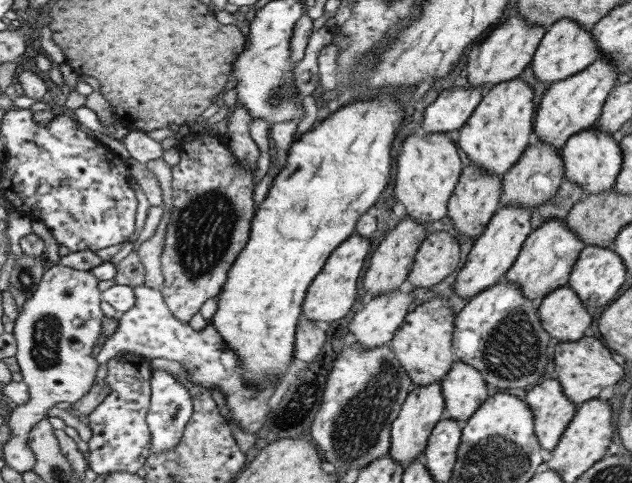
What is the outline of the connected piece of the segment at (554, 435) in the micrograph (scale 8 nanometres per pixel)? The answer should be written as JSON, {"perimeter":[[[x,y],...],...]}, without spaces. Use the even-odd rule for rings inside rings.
{"perimeter":[[[547,378],[524,396],[531,409],[538,445],[552,451],[568,422],[574,417],[574,404],[561,392],[557,379]]]}

